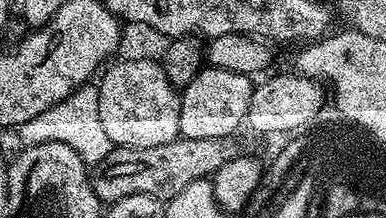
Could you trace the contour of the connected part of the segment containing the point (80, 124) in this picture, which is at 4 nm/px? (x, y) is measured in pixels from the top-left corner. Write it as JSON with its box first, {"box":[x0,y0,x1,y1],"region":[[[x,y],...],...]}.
{"box":[19,85,113,167],"region":[[[92,85],[74,91],[64,101],[54,103],[44,113],[26,121],[19,127],[21,139],[27,146],[46,143],[66,144],[81,155],[87,166],[94,167],[102,163],[104,157],[113,151],[113,143],[100,120],[99,95]]]}

